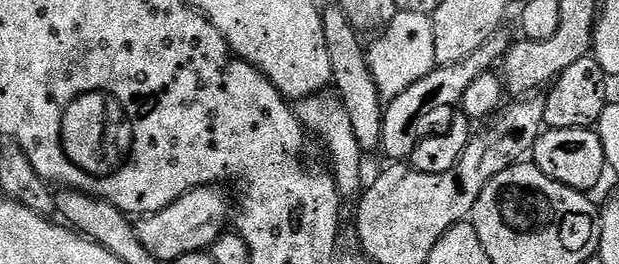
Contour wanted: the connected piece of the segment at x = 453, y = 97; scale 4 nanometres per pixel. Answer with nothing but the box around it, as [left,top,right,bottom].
[380,29,512,161]

